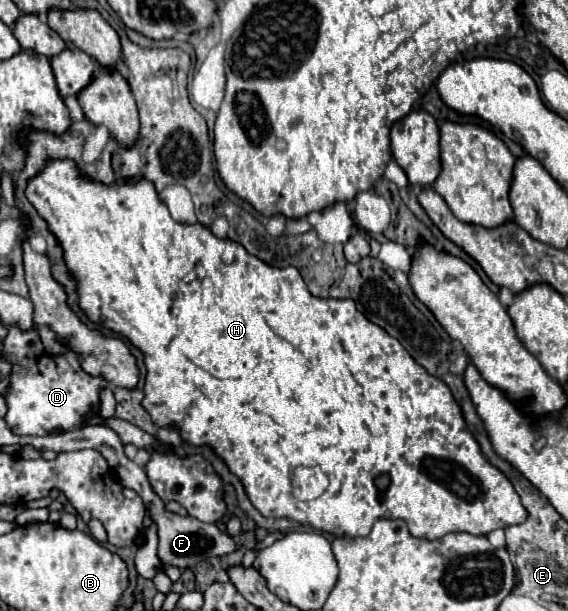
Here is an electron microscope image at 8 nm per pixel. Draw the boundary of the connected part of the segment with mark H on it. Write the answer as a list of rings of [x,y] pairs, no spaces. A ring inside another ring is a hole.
[[[49,159],[49,161],[45,163],[43,171],[37,173],[35,177],[31,177],[31,179],[27,181],[25,195],[27,195],[29,203],[37,209],[37,213],[47,221],[49,231],[57,237],[57,241],[59,241],[59,245],[61,245],[61,249],[63,249],[65,265],[67,265],[69,273],[73,273],[73,279],[77,281],[77,297],[79,297],[79,307],[83,309],[83,313],[89,317],[89,321],[101,323],[103,327],[107,327],[107,329],[111,329],[111,331],[115,331],[115,333],[127,337],[127,339],[143,353],[143,363],[145,363],[145,367],[147,367],[147,377],[145,377],[145,387],[143,387],[145,397],[143,397],[143,403],[141,403],[141,405],[143,405],[145,411],[151,415],[151,421],[153,421],[157,427],[177,427],[177,429],[181,431],[183,441],[189,443],[189,445],[195,445],[195,447],[209,445],[209,447],[213,449],[213,453],[215,453],[217,457],[221,457],[221,459],[227,463],[229,471],[241,479],[249,501],[253,503],[253,507],[255,507],[261,515],[265,515],[265,517],[285,517],[285,519],[291,519],[291,521],[297,521],[297,523],[311,525],[313,529],[331,533],[331,535],[335,535],[335,537],[367,537],[367,535],[371,533],[371,527],[373,527],[375,521],[379,521],[379,519],[401,519],[401,521],[407,523],[409,533],[411,533],[413,537],[421,537],[421,539],[441,539],[443,535],[453,533],[453,531],[465,531],[465,533],[471,533],[471,535],[487,535],[487,533],[491,533],[491,531],[495,531],[495,529],[505,529],[505,527],[509,527],[509,525],[519,525],[519,523],[523,523],[523,521],[527,519],[525,507],[521,505],[521,497],[519,497],[517,491],[513,489],[511,481],[509,481],[497,467],[493,467],[493,465],[485,459],[485,455],[481,453],[481,447],[479,447],[479,443],[475,441],[475,437],[471,435],[471,431],[467,429],[467,423],[465,423],[465,419],[463,419],[461,407],[459,407],[459,403],[455,401],[455,397],[451,395],[451,389],[449,389],[441,379],[429,375],[421,365],[417,365],[417,363],[413,361],[413,357],[407,353],[407,349],[405,349],[395,337],[387,335],[385,329],[381,329],[379,325],[371,323],[361,311],[357,311],[353,299],[331,299],[331,297],[329,297],[329,299],[319,299],[319,297],[313,297],[313,295],[309,293],[309,289],[307,289],[307,285],[305,285],[305,281],[303,281],[303,277],[299,275],[299,271],[297,271],[295,267],[285,267],[285,269],[271,267],[271,265],[267,265],[265,261],[257,259],[255,255],[247,253],[245,247],[243,247],[241,243],[235,243],[235,241],[231,241],[231,239],[219,239],[219,237],[215,237],[215,235],[213,235],[205,225],[201,225],[201,223],[177,223],[177,221],[171,217],[167,205],[159,199],[159,193],[155,191],[155,185],[153,185],[151,181],[147,181],[147,179],[139,179],[139,181],[125,181],[125,179],[123,179],[123,181],[115,181],[113,185],[103,185],[103,183],[97,183],[97,181],[93,181],[91,177],[83,175],[83,173],[79,171],[77,163],[71,161],[71,159],[57,159],[57,161]],[[313,465],[319,465],[321,471],[329,477],[329,487],[325,489],[325,493],[323,493],[321,497],[317,497],[317,499],[313,499],[313,501],[299,501],[299,499],[295,499],[295,495],[293,495],[293,479],[291,479],[291,477],[293,477],[293,469],[295,469],[295,467],[313,467]],[[383,473],[389,473],[389,475],[391,475],[391,485],[389,485],[389,489],[387,489],[385,501],[381,503],[381,501],[379,501],[379,491],[377,491],[377,487],[375,487],[375,479],[377,479],[379,475],[383,475]]]

